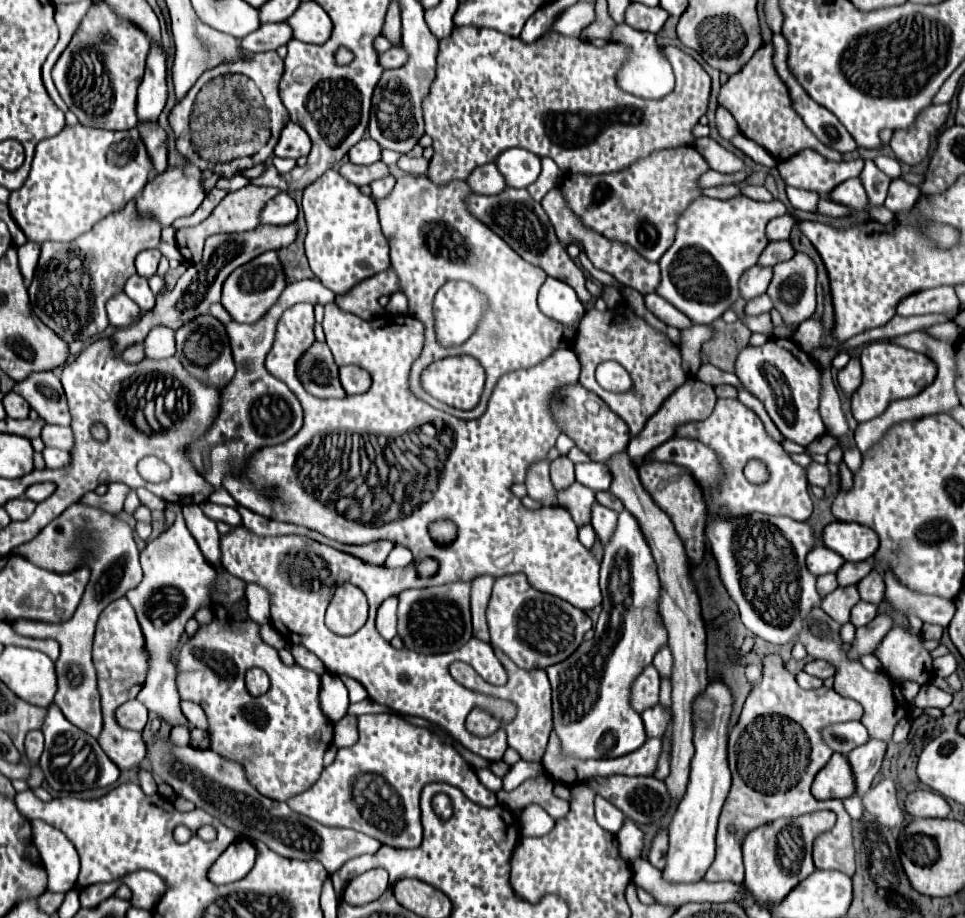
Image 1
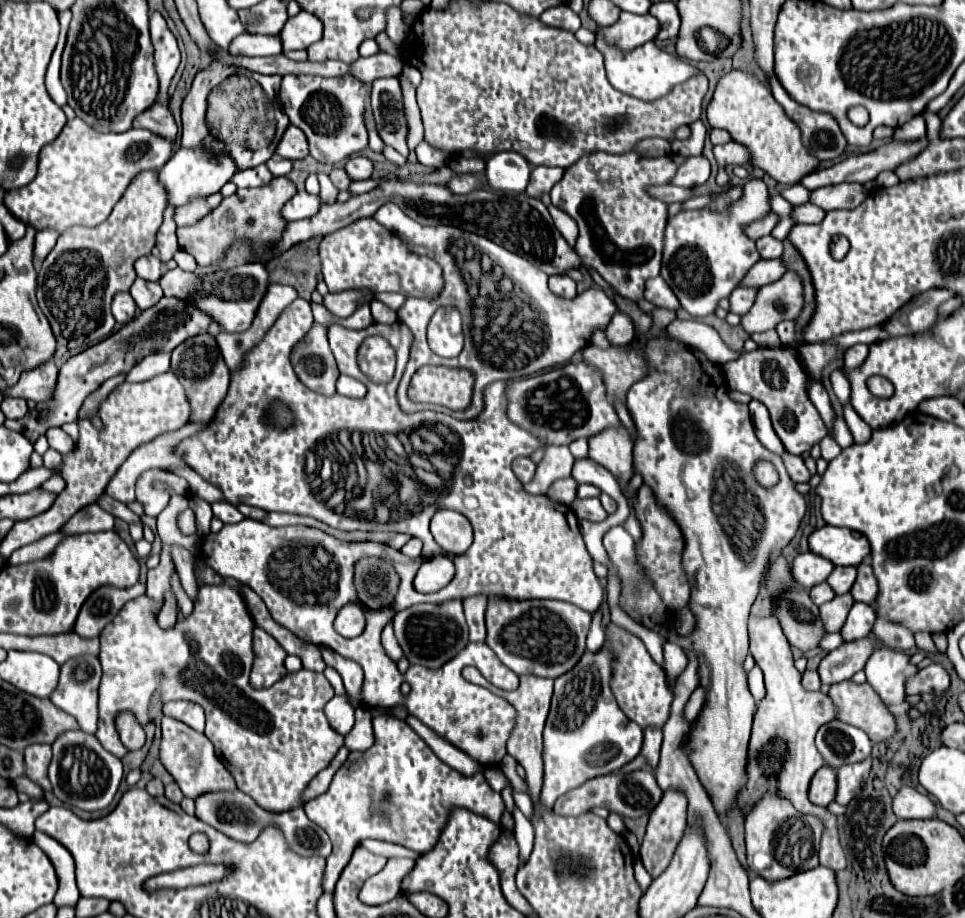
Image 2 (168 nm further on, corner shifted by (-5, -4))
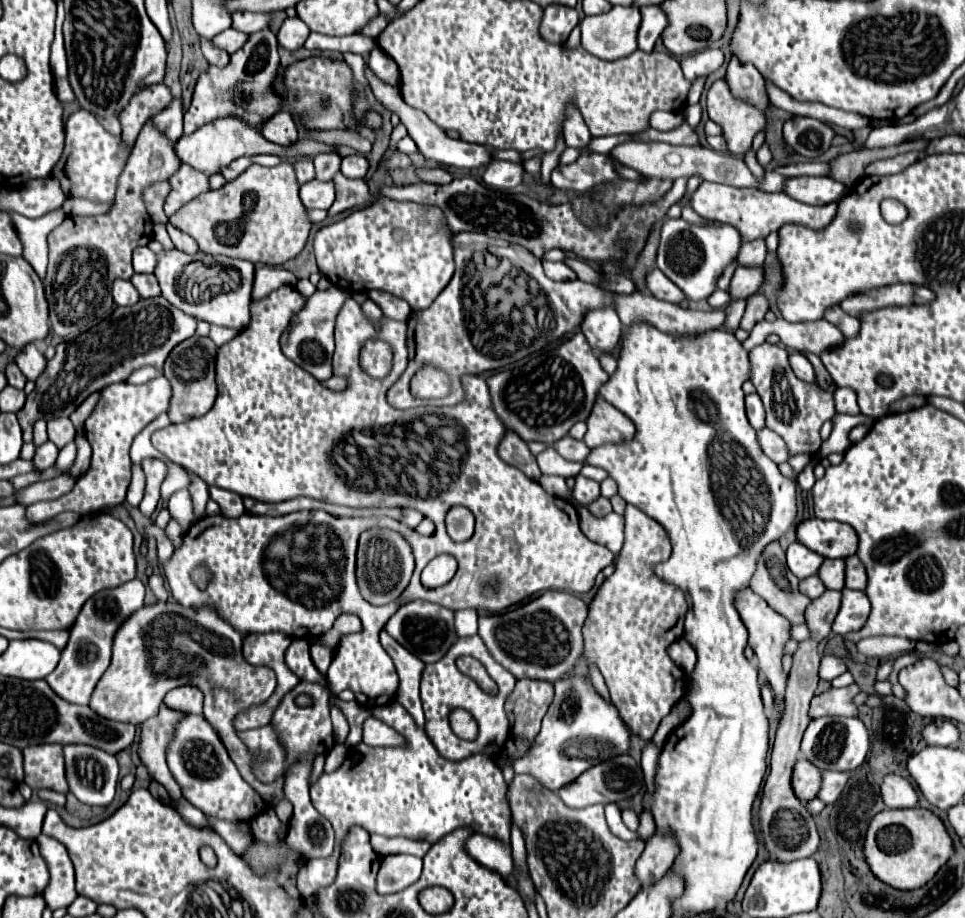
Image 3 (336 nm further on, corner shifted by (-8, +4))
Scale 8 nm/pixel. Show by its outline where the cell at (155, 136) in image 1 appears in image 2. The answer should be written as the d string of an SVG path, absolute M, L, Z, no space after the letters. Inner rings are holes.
M154 103L152 107L148 107L148 111L140 113L134 119L134 127L148 129L168 141L176 141L176 123L174 123L174 117L172 117L168 105Z

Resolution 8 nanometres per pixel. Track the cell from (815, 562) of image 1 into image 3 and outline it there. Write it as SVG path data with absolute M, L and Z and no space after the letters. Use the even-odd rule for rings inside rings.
M791 543L787 549L787 567L799 579L815 575L819 571L821 563L823 563L823 557L819 557L819 553L815 553L815 551L809 551L801 543Z

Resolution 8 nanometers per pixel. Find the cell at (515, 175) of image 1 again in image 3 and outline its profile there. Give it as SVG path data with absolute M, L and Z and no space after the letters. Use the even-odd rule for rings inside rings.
M495 161L485 169L483 181L493 189L513 189L521 185L521 175L523 165L511 161Z

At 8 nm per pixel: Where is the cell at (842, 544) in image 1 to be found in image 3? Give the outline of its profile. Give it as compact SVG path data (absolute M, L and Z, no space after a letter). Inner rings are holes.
M817 517L801 521L795 533L799 543L829 559L845 559L855 555L859 543L851 525L839 521L821 521Z

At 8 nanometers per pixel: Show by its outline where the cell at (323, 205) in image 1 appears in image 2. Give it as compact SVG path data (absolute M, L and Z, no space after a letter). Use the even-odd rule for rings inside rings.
M364 217L322 237L318 255L322 261L324 281L332 293L368 287L370 291L394 291L402 295L430 297L442 287L442 269L438 263L428 257L410 255L402 241L384 229L374 217Z

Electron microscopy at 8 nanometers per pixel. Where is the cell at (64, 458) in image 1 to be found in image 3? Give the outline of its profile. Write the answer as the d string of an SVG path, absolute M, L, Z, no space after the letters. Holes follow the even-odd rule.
M45 441L43 445L39 445L39 447L35 449L35 457L33 457L33 467L35 467L35 471L43 471L43 469L55 465L57 453L59 453L59 449L57 449L55 443L51 443L51 441Z

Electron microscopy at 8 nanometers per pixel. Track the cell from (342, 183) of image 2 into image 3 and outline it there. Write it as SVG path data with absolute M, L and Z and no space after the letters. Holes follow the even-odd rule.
M321 153L317 157L313 157L313 163L317 165L315 167L315 179L319 181L331 181L331 177L339 171L339 165L341 165L341 157L337 153Z

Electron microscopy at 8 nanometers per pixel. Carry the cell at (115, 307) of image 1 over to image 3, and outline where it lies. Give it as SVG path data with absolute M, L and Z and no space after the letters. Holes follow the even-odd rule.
M115 279L113 283L113 299L117 305L135 305L139 301L139 293L131 281Z

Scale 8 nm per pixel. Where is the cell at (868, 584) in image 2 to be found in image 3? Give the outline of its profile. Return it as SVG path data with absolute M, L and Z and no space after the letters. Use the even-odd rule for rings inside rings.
M857 555L847 557L845 559L845 587L863 591L865 585L867 585L867 575L865 575L863 563L859 561Z

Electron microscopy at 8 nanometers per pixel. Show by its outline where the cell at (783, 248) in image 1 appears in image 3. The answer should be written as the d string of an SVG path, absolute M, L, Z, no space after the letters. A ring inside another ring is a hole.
M737 267L731 283L729 283L729 297L731 299L747 299L753 295L759 285L763 283L763 269L751 269L751 267Z

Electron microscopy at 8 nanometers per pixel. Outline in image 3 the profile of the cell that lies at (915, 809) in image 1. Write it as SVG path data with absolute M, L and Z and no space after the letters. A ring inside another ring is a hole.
M887 775L883 779L881 795L883 795L883 803L887 803L889 809L903 809L917 805L917 791L907 779L899 775Z

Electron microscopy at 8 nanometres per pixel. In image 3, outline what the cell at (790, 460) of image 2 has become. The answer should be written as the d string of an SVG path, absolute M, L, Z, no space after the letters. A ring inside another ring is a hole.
M763 427L757 431L757 439L759 439L759 445L763 449L763 453L773 459L775 463L781 463L781 461L789 461L789 453L787 453L787 447L783 443L783 439L779 439L779 435L775 435L771 429Z

